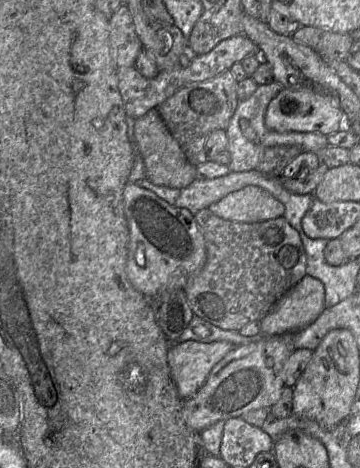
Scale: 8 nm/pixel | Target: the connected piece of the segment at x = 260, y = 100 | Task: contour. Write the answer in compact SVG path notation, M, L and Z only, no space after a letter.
M277 81L270 84L258 85L255 92L246 100L238 102L238 106L230 119L226 129L228 145L231 155L230 172L247 172L255 170L268 147L290 145L299 146L304 151L322 153L329 145L327 136L320 132L277 132L265 125L265 113L270 101L285 87Z

